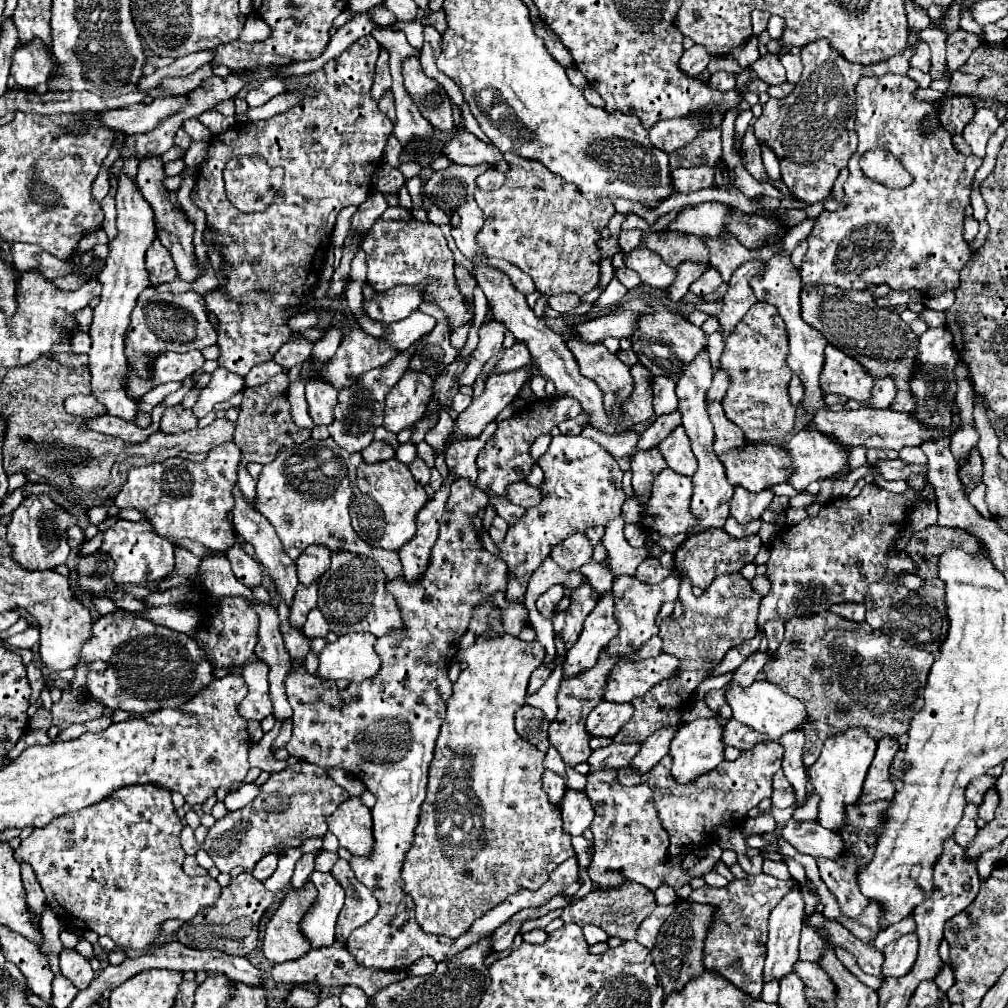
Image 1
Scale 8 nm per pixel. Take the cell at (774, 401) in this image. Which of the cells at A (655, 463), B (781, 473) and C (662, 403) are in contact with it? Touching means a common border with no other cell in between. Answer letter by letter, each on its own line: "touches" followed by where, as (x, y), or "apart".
A: apart
B: touches (764, 442)
C: apart

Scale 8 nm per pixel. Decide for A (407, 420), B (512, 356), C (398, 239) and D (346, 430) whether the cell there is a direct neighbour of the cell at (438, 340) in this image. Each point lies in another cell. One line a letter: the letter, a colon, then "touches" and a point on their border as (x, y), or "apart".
A: touches (420, 372)
B: apart
C: touches (442, 312)
D: touches (411, 356)

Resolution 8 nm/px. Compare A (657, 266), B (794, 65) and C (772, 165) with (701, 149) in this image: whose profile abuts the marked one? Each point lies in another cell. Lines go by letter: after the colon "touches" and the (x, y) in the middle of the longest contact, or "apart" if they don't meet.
A: apart
B: apart
C: apart

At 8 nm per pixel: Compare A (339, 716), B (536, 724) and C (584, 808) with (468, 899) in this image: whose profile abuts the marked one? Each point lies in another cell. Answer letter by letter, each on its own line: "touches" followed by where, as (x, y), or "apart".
A: touches (424, 799)
B: touches (516, 729)
C: touches (561, 824)

